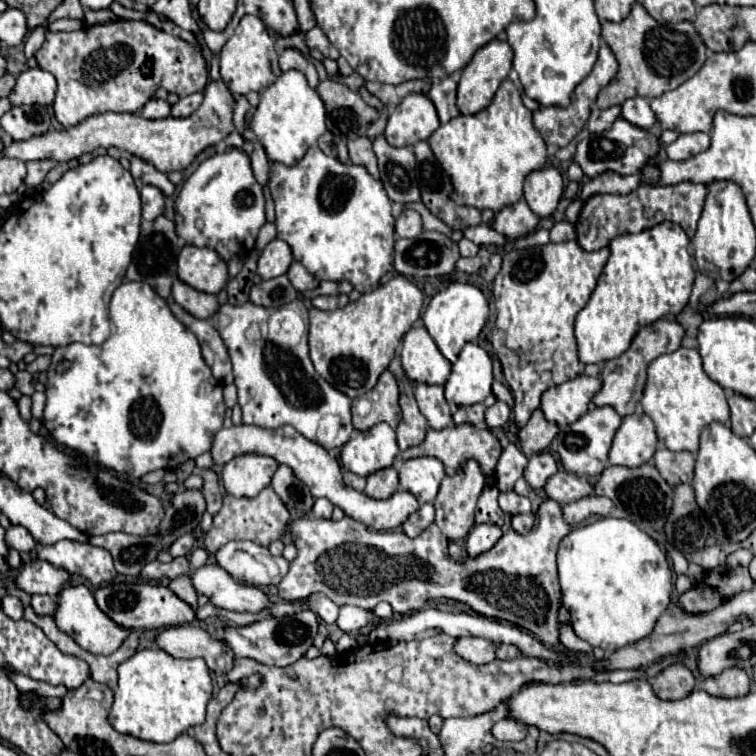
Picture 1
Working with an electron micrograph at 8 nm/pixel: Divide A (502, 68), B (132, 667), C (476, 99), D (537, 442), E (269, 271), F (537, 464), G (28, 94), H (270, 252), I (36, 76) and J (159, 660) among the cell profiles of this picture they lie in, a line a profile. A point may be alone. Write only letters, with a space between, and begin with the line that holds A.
A C
B J
D
E H
F
G I

